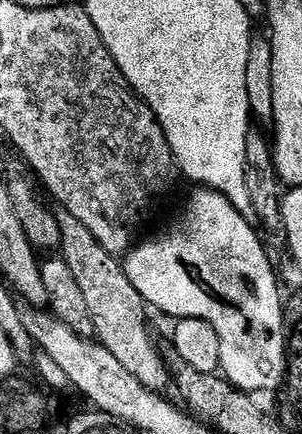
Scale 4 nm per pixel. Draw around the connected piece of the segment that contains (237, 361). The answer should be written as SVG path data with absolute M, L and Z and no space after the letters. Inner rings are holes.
M207 188L193 191L168 234L160 234L149 242L141 241L128 251L122 262L126 276L130 276L130 284L138 288L153 311L161 310L172 320L206 320L206 324L218 332L218 344L222 348L220 370L233 386L245 392L279 391L286 378L286 306L282 298L280 302L276 270L252 227L253 223L244 218L238 208L234 208L225 194Z

